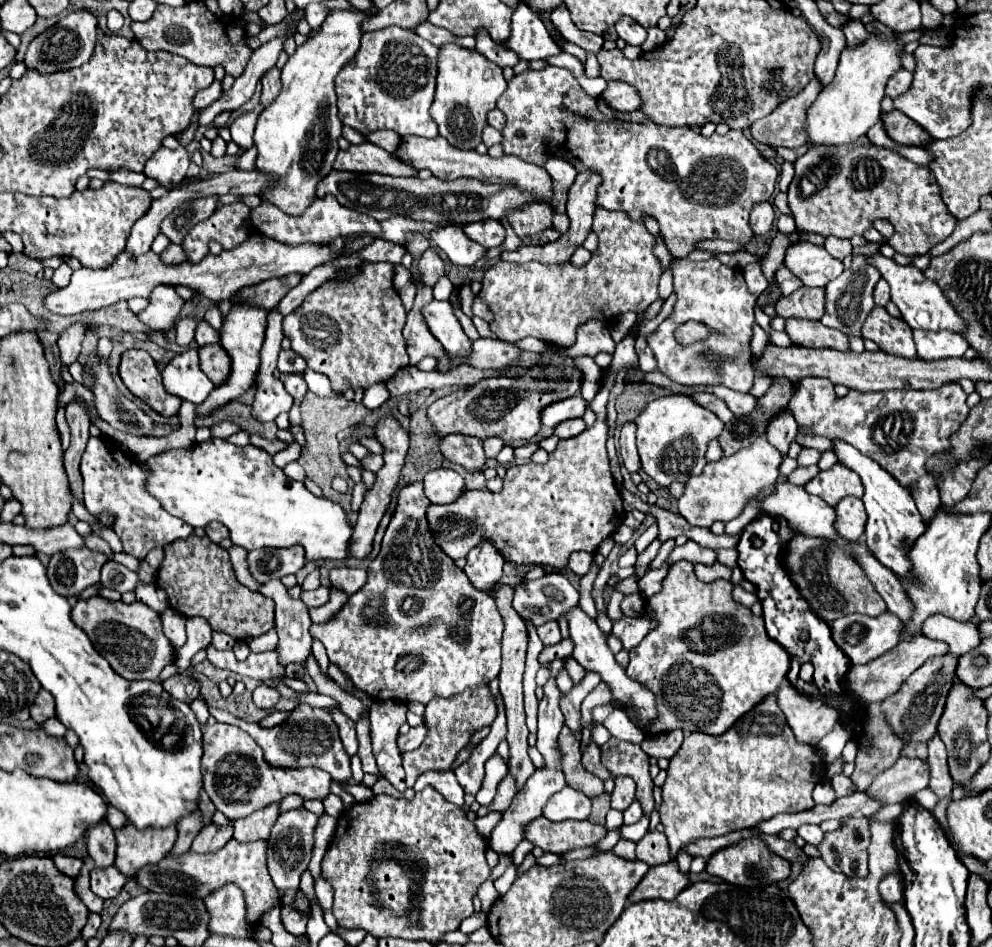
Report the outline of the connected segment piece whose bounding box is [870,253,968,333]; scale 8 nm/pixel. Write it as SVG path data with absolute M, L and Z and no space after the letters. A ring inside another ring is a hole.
M880 253L870 257L870 263L880 271L882 279L890 285L892 291L892 301L898 305L902 319L912 327L912 329L932 329L932 331L940 331L940 329L952 329L956 333L964 333L968 323L954 311L952 303L948 301L948 297L940 291L940 287L936 287L936 283L932 283L930 279L924 279L922 271L906 265L900 267L896 265L892 259L882 257Z

